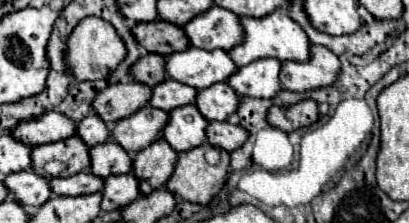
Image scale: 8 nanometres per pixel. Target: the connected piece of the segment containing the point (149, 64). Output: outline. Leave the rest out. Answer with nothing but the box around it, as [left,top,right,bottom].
[131,54,167,88]

